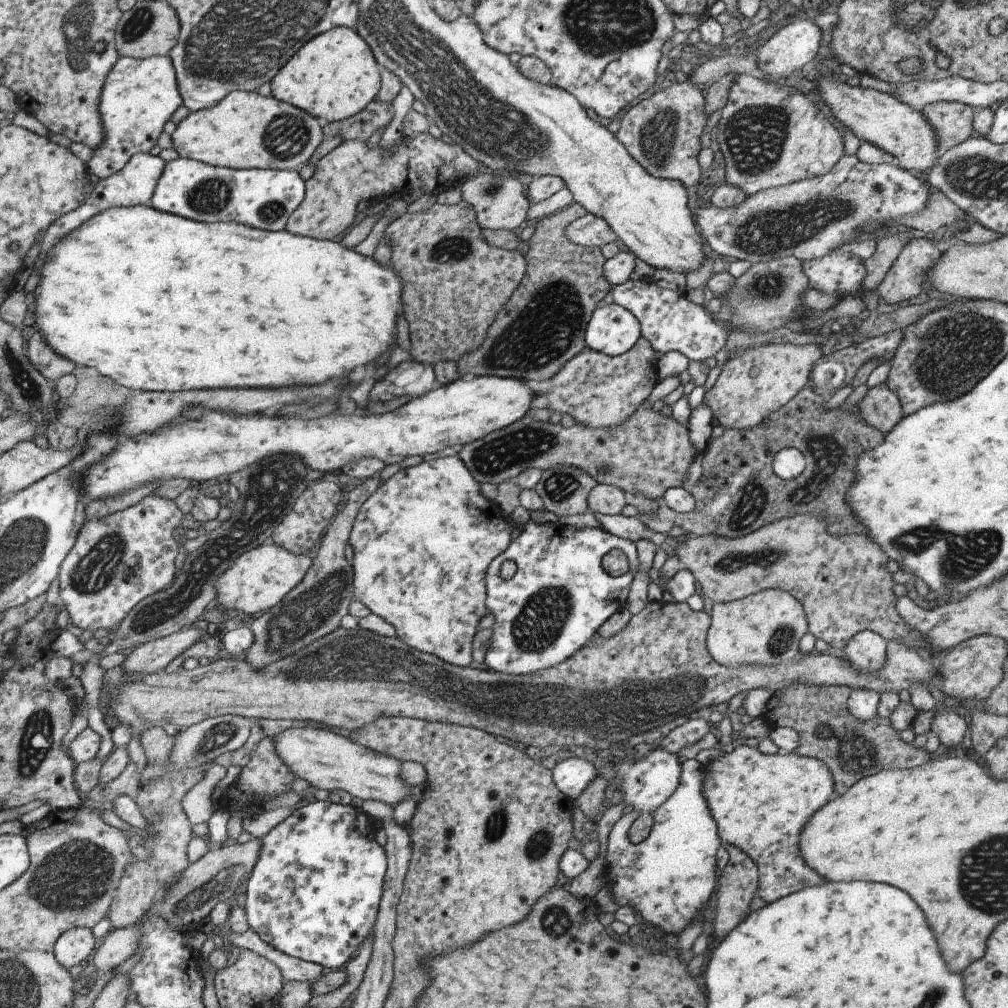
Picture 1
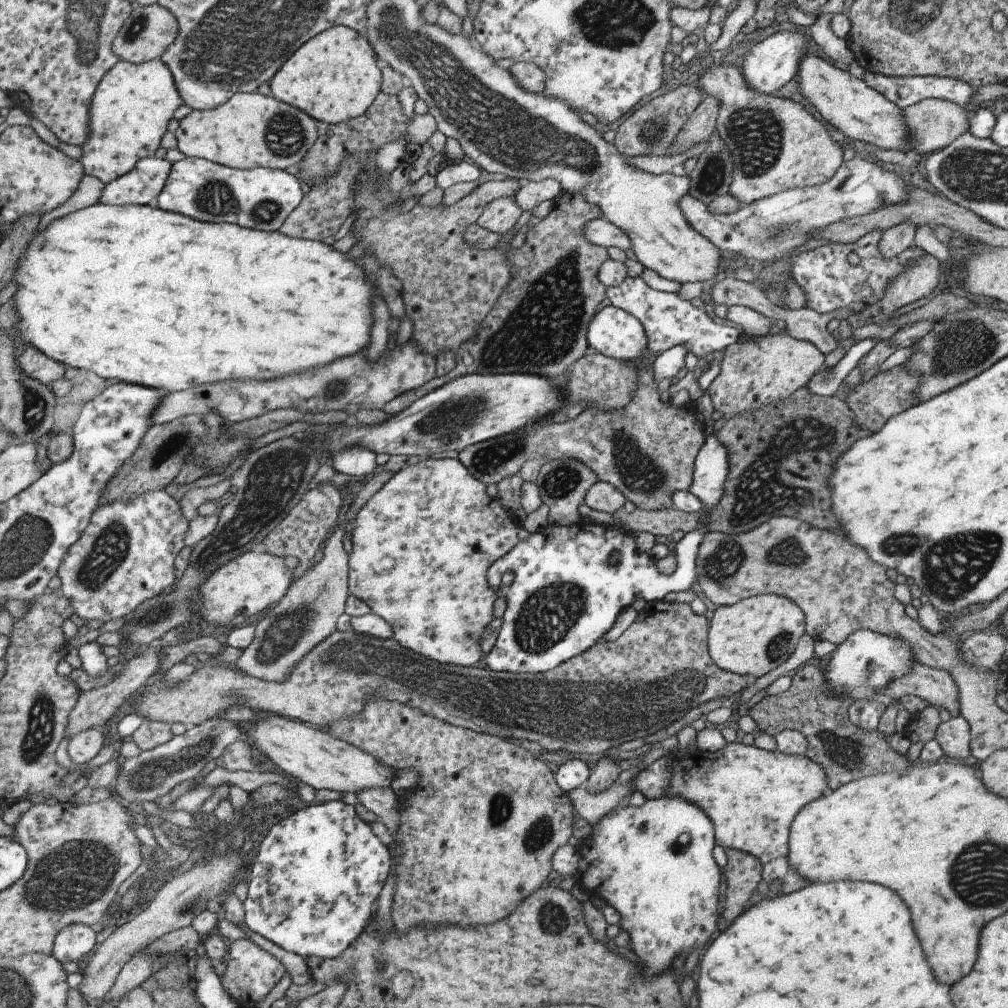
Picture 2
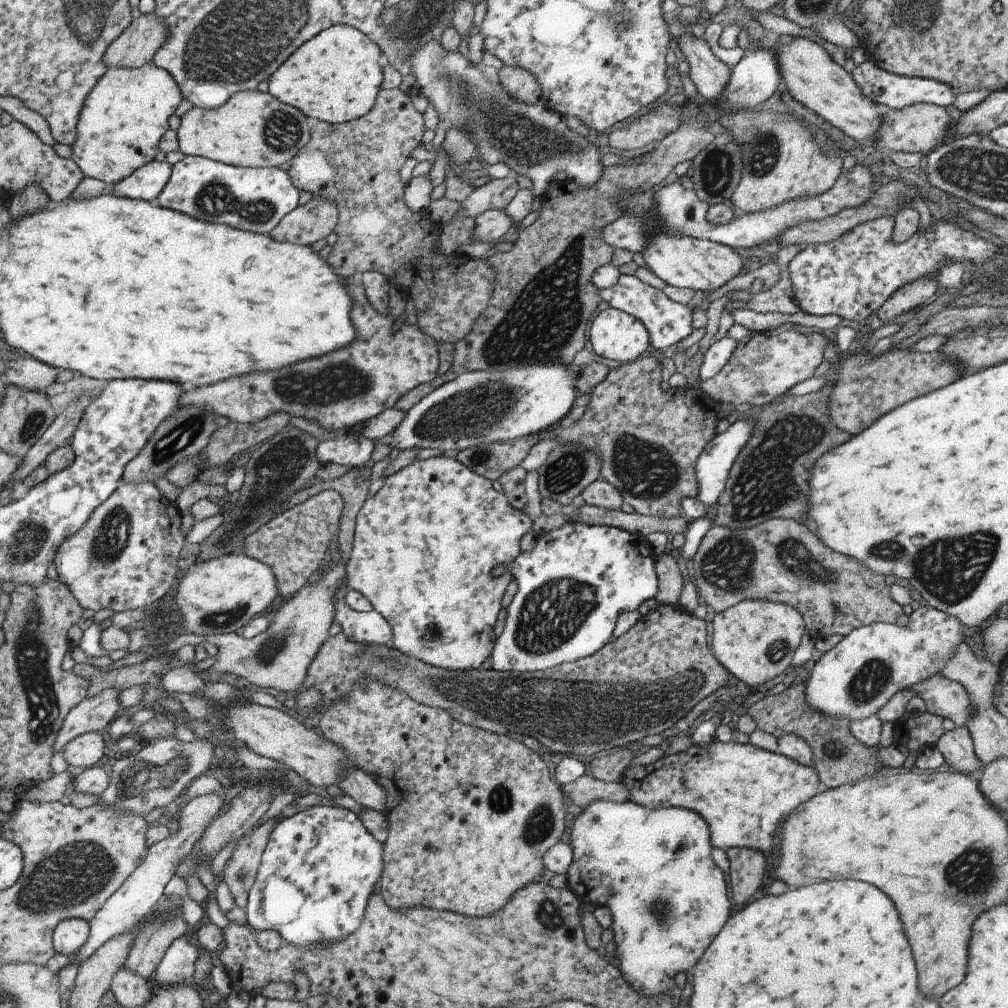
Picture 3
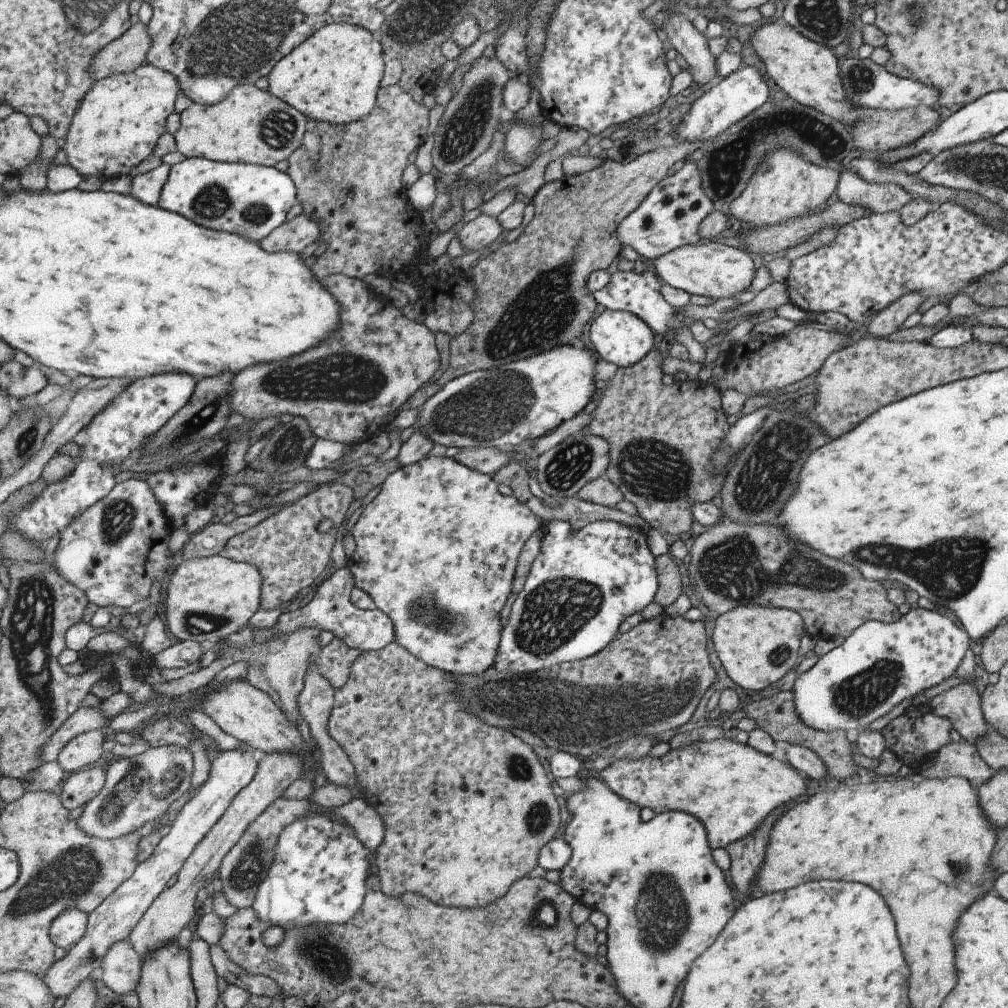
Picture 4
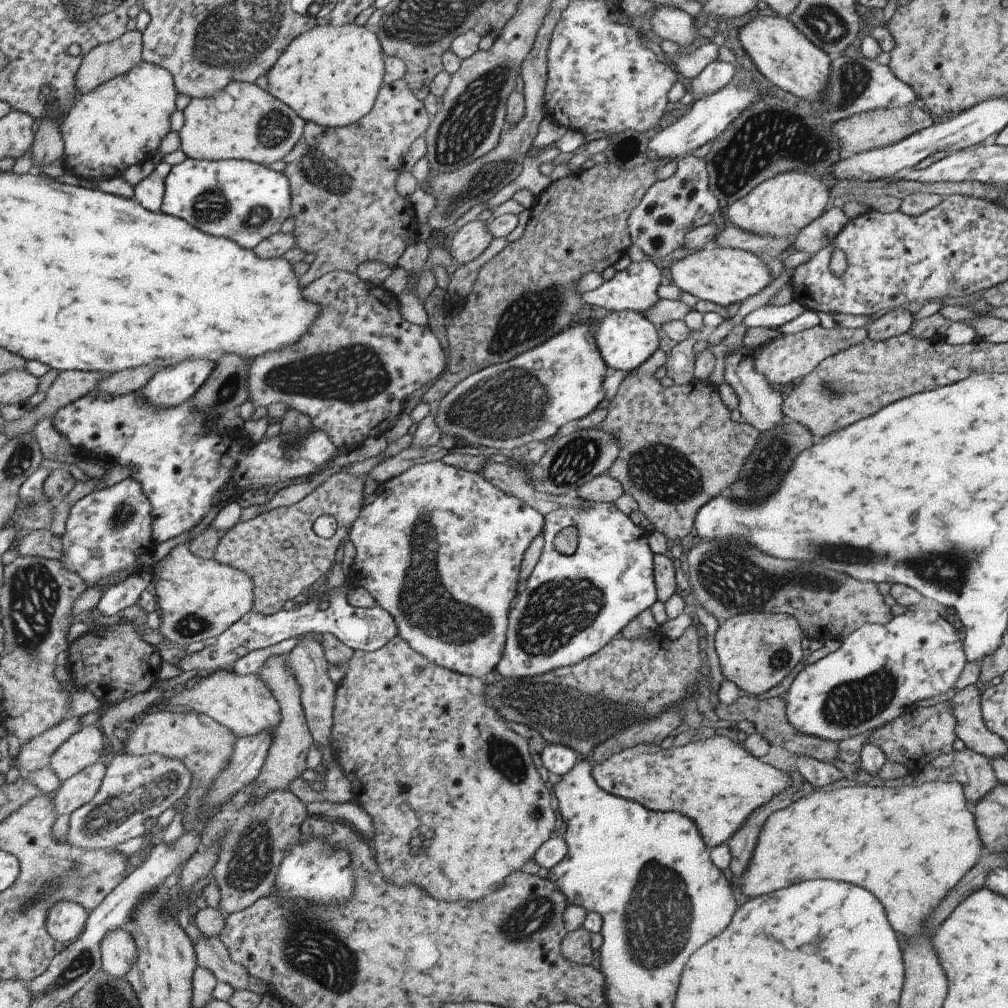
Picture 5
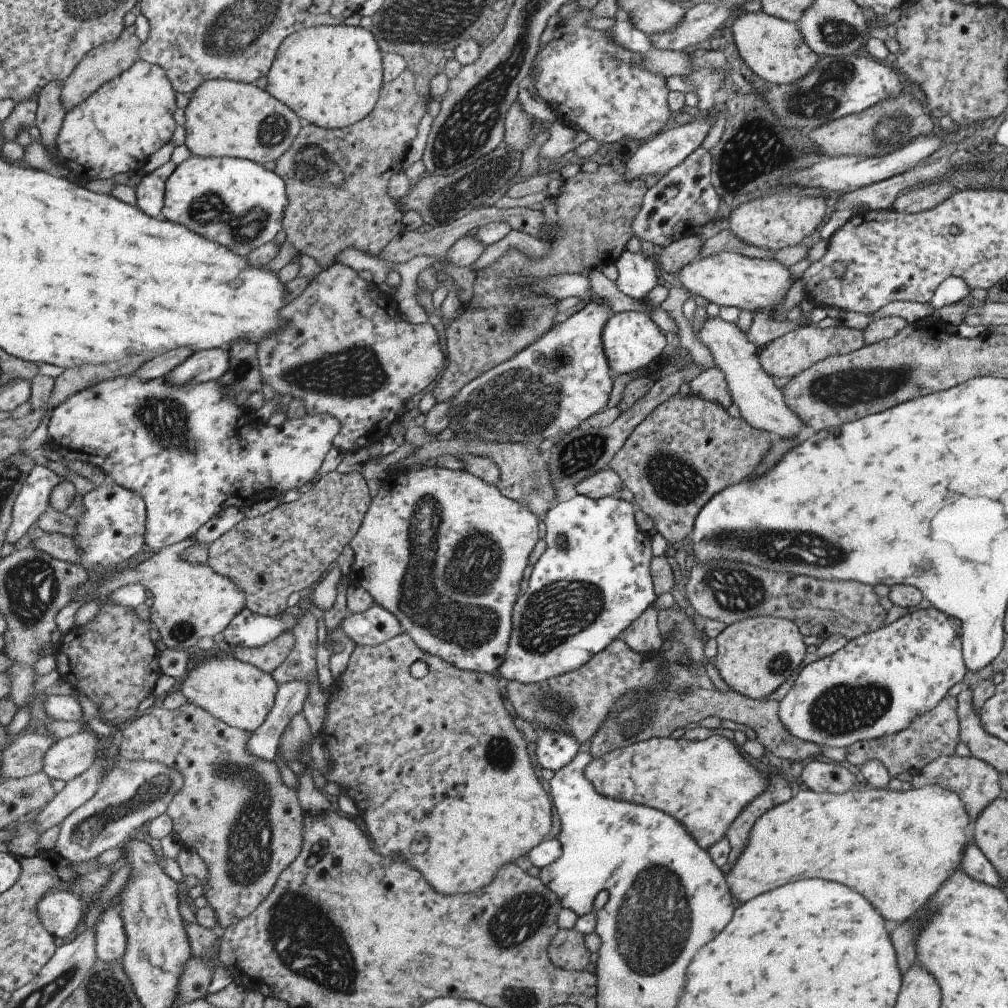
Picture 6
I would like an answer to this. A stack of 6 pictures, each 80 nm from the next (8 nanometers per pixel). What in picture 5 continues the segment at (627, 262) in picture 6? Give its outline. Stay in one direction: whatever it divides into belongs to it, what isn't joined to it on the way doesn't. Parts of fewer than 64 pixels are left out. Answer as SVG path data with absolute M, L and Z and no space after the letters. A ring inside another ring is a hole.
M631 262L627 268L616 272L610 280L602 283L597 289L580 295L580 304L595 305L606 311L629 310L640 313L650 308L658 300L656 291L660 286L661 275L663 271L653 262Z

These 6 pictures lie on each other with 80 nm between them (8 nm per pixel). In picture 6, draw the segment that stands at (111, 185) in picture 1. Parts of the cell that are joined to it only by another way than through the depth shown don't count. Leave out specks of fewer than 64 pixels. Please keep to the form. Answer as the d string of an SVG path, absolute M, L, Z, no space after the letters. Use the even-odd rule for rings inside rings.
M173 160L167 162L157 170L144 175L142 181L135 187L137 206L149 216L157 218L164 212L164 201L166 198L166 184L169 176L173 175L177 164Z

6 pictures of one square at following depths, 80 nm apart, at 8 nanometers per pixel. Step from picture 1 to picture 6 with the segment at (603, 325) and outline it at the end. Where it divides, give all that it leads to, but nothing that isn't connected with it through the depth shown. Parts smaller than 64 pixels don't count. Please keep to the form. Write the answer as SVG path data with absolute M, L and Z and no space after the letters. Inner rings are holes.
M619 312L605 322L601 330L601 344L608 369L613 375L629 373L651 365L651 360L661 354L665 336L646 314L641 312Z

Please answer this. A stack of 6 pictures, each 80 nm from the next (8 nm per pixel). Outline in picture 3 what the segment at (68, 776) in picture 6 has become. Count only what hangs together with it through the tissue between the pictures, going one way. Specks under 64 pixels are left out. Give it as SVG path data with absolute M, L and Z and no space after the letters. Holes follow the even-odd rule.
M100 731L85 733L64 746L63 756L73 772L91 769L103 756L109 754Z

